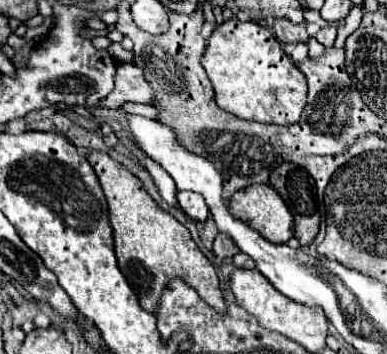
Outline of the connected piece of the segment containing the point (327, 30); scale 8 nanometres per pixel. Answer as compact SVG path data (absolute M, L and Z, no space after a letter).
M325 26L325 28L321 28L321 30L315 34L315 38L317 38L325 48L331 48L333 42L335 42L335 34L337 34L337 28L335 28L335 26Z

